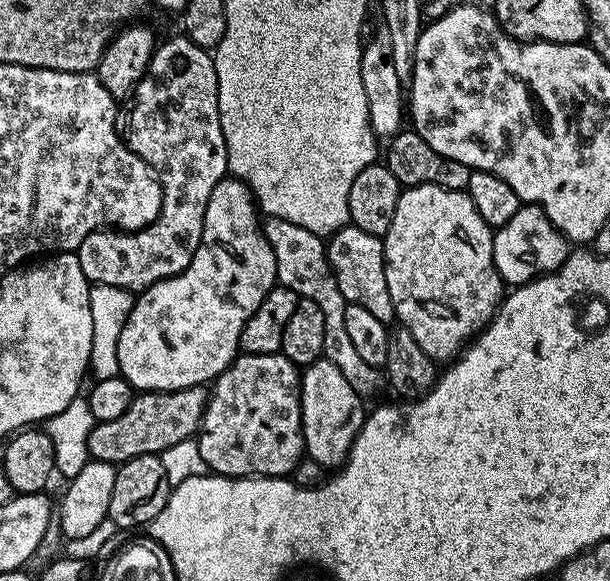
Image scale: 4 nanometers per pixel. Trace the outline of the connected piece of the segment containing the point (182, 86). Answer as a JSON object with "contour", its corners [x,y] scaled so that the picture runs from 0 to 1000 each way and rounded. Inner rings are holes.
{"contour":[[[300,60],[282,64],[277,71],[264,69],[249,100],[243,110],[243,127],[223,146],[213,165],[208,169],[207,179],[202,182],[200,193],[193,201],[193,220],[198,236],[203,238],[205,250],[216,263],[225,263],[234,277],[239,279],[262,308],[262,327],[269,341],[266,343],[266,356],[259,377],[252,377],[252,384],[246,384],[238,394],[205,399],[197,408],[164,408],[166,404],[152,404],[134,411],[131,427],[123,430],[128,453],[134,453],[134,473],[141,473],[141,480],[151,491],[179,489],[184,494],[197,494],[200,497],[213,497],[218,501],[234,501],[244,497],[252,487],[259,487],[274,477],[284,477],[298,468],[305,460],[311,460],[311,446],[318,446],[318,432],[325,432],[325,418],[331,411],[331,384],[338,377],[338,349],[344,349],[344,334],[351,329],[351,322],[357,322],[357,315],[374,298],[374,262],[370,260],[370,239],[364,232],[364,212],[357,198],[357,129],[354,127],[354,107],[349,93],[339,84],[325,81],[313,67]]]}

